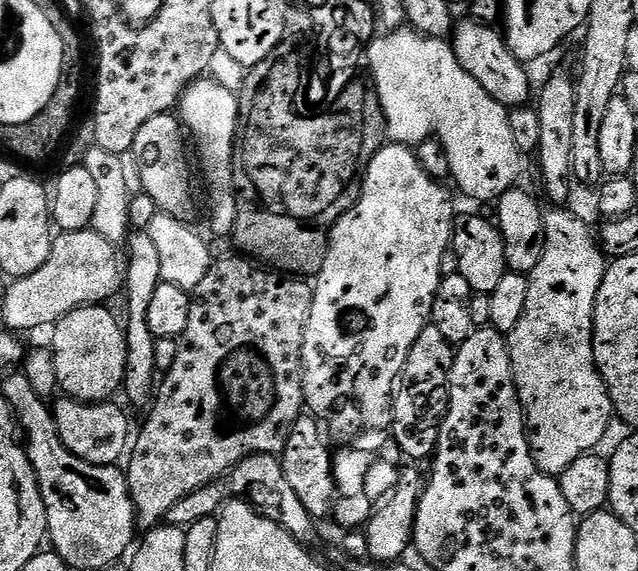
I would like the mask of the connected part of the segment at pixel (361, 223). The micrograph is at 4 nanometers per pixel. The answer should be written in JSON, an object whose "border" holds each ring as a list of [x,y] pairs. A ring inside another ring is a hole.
{"border":[[[389,142],[381,147],[379,153],[372,158],[368,170],[364,172],[363,176],[364,188],[360,190],[360,200],[330,228],[326,261],[322,265],[319,275],[315,276],[314,279],[312,316],[306,325],[304,344],[302,345],[302,369],[304,370],[302,389],[309,408],[316,413],[320,413],[320,410],[330,410],[332,404],[340,399],[342,399],[342,403],[346,407],[374,406],[374,417],[362,417],[356,421],[358,428],[368,435],[369,433],[374,433],[374,431],[387,432],[392,426],[394,418],[394,388],[397,386],[399,377],[404,371],[404,366],[414,341],[418,341],[418,333],[422,333],[422,329],[429,326],[432,318],[434,297],[438,293],[438,285],[441,280],[441,260],[448,248],[452,246],[452,233],[456,226],[458,212],[452,208],[452,195],[444,188],[447,186],[441,180],[431,179],[428,176],[426,169],[422,169],[416,152],[411,146]]]}

